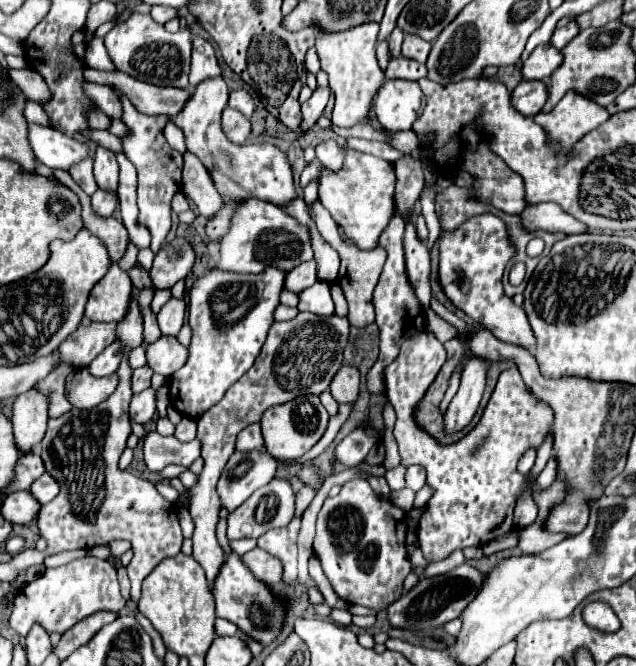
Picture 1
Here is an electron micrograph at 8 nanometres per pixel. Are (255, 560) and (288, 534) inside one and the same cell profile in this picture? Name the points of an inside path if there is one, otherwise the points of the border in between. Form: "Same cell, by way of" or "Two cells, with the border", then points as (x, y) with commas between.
Two cells, with the border (257, 546), (260, 549), (263, 549), (265, 552), (268, 552), (270, 555), (273, 555), (277, 560), (281, 561), (283, 567), (282, 581)

